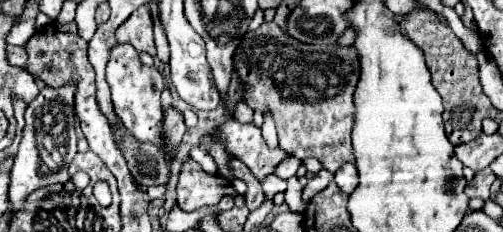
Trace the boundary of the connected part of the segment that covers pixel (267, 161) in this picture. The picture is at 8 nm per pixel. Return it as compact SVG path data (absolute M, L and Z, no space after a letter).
M229 120L217 126L211 136L221 140L227 150L231 150L235 158L245 162L259 180L271 174L273 168L287 156L281 148L269 150L261 136L261 130L253 122L239 124L237 120Z

